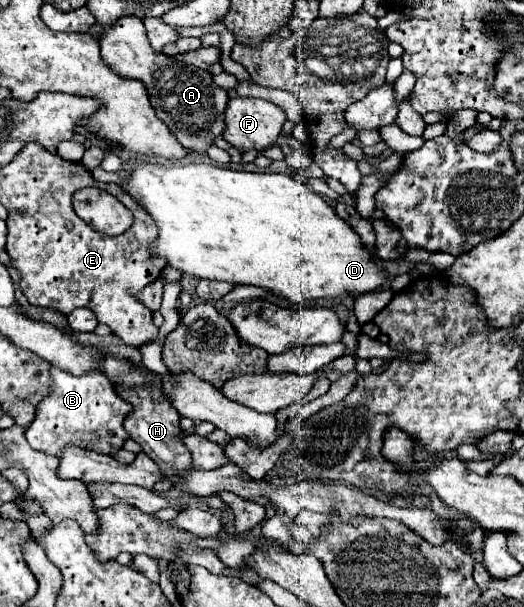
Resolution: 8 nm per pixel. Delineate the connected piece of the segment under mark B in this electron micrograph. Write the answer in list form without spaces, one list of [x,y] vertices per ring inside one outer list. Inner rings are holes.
[[[51,367],[49,373],[49,393],[39,401],[35,419],[25,431],[29,445],[37,451],[57,457],[65,445],[79,445],[107,455],[121,449],[123,441],[129,439],[127,431],[123,429],[123,419],[133,409],[133,405],[117,395],[111,381],[99,371],[89,371],[77,377]]]

